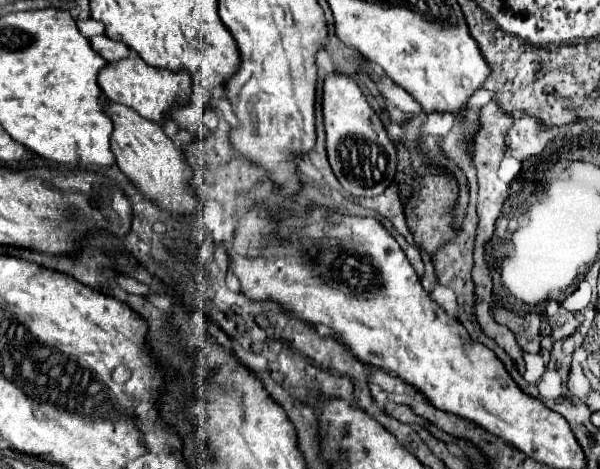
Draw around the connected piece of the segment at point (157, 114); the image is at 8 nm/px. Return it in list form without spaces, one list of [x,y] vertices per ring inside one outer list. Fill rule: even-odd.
[[[130,55],[130,59],[108,63],[108,67],[104,67],[104,71],[100,71],[98,75],[98,85],[112,103],[126,105],[136,113],[140,113],[144,119],[150,119],[152,123],[160,123],[160,125],[168,119],[168,115],[176,107],[184,107],[184,103],[188,103],[192,95],[192,79],[188,71],[176,73],[176,71],[152,67],[144,63],[138,55]]]

